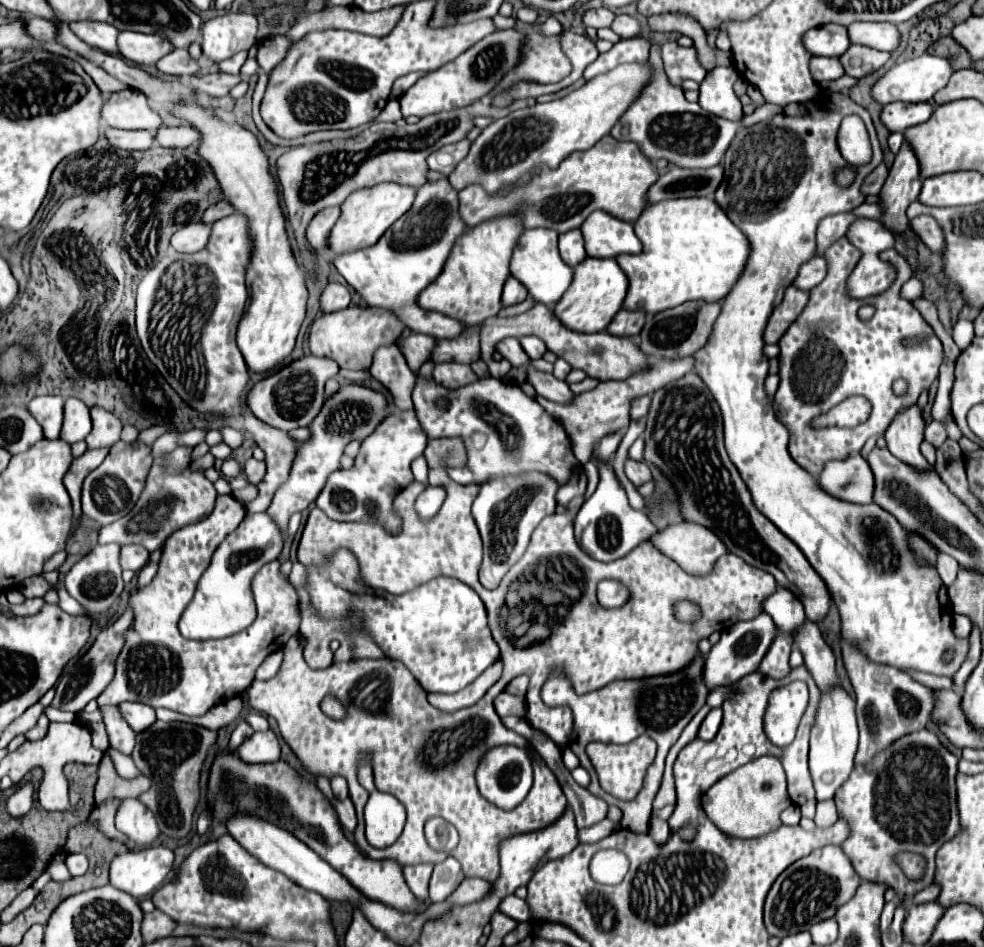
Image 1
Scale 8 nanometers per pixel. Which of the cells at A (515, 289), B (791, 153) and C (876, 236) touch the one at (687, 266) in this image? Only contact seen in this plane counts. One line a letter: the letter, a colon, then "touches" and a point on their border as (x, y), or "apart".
A: apart
B: touches (743, 235)
C: apart

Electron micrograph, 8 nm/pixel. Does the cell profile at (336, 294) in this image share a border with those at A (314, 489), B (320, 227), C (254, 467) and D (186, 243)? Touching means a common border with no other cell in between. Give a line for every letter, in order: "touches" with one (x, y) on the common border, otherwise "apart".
A: apart
B: apart
C: apart
D: apart

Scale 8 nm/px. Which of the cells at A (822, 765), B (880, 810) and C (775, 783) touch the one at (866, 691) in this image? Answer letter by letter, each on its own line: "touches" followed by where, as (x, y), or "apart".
A: touches (858, 730)
B: touches (888, 747)
C: apart

